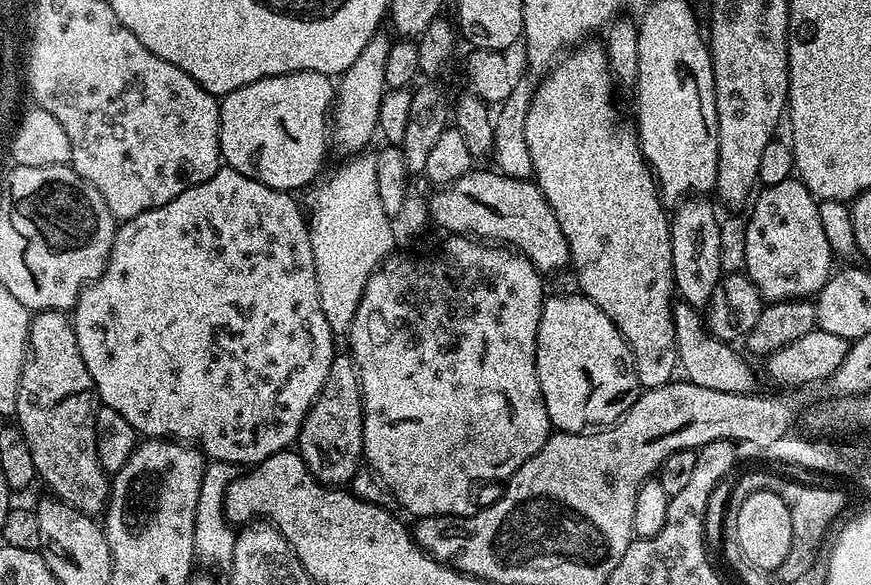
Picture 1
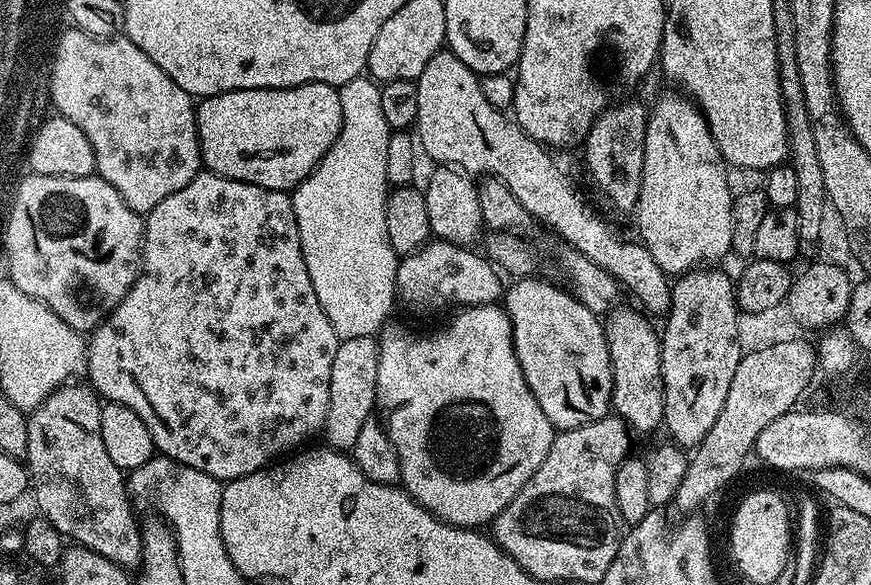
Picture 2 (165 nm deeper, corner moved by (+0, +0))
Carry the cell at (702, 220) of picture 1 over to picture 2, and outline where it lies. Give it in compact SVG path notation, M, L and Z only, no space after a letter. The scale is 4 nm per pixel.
M701 266L672 280L672 301L663 321L662 386L664 423L671 443L695 449L722 414L726 393L742 355L738 342L738 311L734 280L720 266Z

